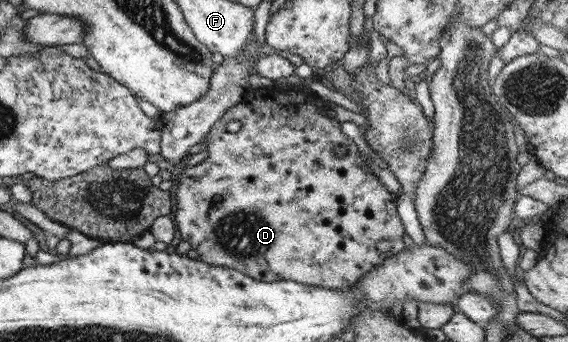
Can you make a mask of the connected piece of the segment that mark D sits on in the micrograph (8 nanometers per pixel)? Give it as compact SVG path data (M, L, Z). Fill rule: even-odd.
M276 85L274 91L272 89L264 89L253 88L252 86L247 87L246 93L242 94L242 99L239 101L238 105L232 106L230 109L224 112L224 115L210 128L208 134L206 134L205 141L208 143L206 147L206 151L208 152L208 157L206 157L205 161L202 161L199 165L195 167L187 167L180 175L180 183L178 183L178 187L176 187L176 225L178 226L178 231L181 233L182 241L188 241L191 243L192 249L196 249L199 253L198 259L208 263L208 264L216 264L216 266L226 266L226 268L232 268L241 272L244 272L248 276L263 281L263 282L275 282L278 280L286 280L293 281L304 284L313 284L316 287L324 287L324 289L334 289L334 291L340 291L340 293L348 293L350 289L354 289L354 283L358 283L360 279L364 277L366 274L370 274L370 271L374 270L375 267L378 267L386 261L386 259L390 259L394 253L400 253L402 249L406 248L406 245L402 241L402 236L404 235L404 226L402 220L400 219L399 213L397 212L397 201L394 198L394 194L388 191L388 189L384 186L382 181L374 174L372 167L364 161L362 156L360 156L360 150L356 147L354 141L348 138L341 130L340 130L340 122L334 120L334 118L328 116L326 114L327 109L326 100L322 100L321 98L317 98L314 94L308 93L304 91L300 91L299 89L294 88L282 88L280 85ZM229 121L241 121L240 130L237 131L236 134L232 134L226 131L226 123ZM336 145L343 145L347 148L346 155L336 156L334 148ZM381 239L387 239L392 244L392 249L387 252L381 252L377 249L377 242Z

